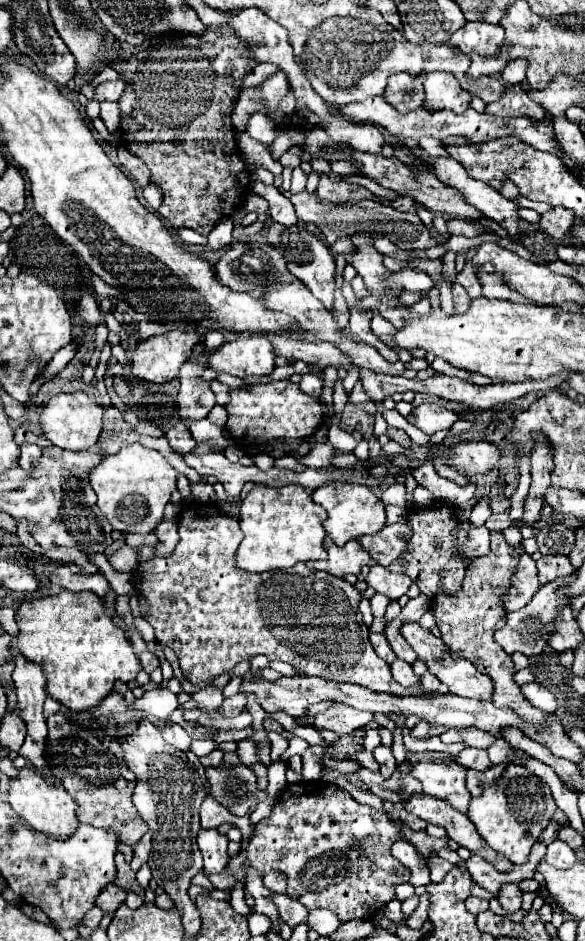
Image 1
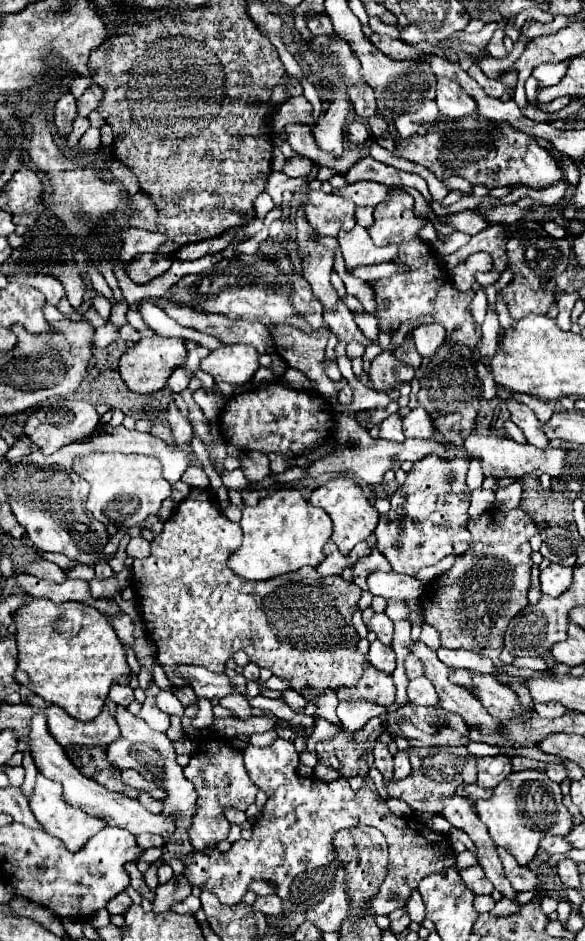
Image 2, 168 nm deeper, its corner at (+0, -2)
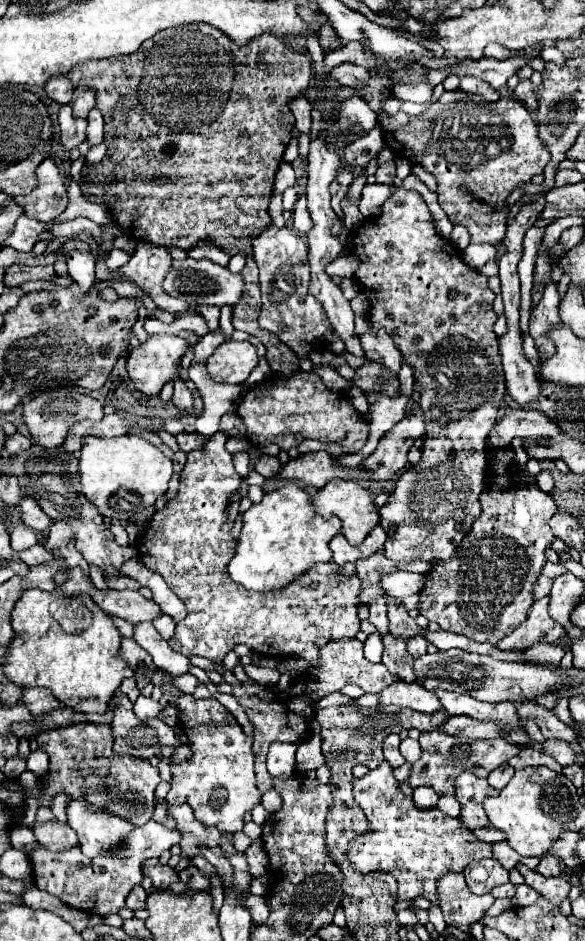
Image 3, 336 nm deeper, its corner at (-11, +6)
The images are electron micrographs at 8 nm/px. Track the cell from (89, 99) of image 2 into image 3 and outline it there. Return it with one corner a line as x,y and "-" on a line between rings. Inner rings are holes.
77,87
75,95
73,95
73,113
77,117
87,117
87,113
95,107
95,95
97,91
93,91
91,87

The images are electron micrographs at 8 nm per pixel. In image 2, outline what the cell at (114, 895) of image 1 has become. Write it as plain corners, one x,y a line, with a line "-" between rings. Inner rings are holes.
122,891
118,897
114,897
108,905
106,905
106,909
110,911
110,915
114,915
114,913
120,913
120,915
124,915
126,913
126,909
132,905
132,899
128,897
128,893
126,891

